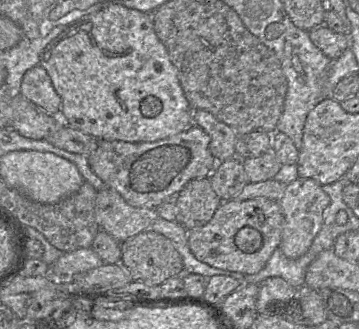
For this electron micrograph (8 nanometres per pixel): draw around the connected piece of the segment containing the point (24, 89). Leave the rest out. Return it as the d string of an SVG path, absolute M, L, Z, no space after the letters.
M37 65L26 71L22 78L20 94L48 114L60 115L61 98L42 66Z

